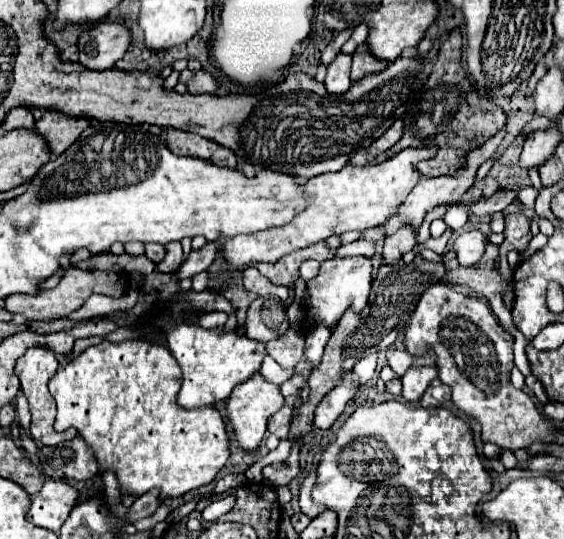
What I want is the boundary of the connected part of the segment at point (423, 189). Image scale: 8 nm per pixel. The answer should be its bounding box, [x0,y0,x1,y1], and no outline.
[396,127,506,229]

